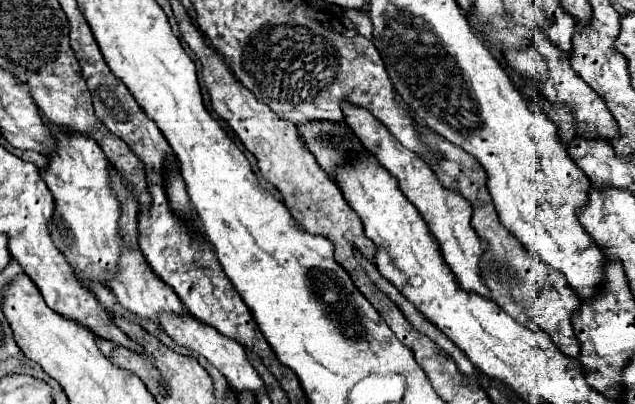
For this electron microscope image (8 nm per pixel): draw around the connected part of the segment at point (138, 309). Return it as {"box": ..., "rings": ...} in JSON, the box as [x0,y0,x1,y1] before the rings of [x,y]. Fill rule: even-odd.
{"box":[110,245,186,327],"rings":[[[122,245],[122,257],[120,257],[120,275],[116,275],[116,279],[112,279],[112,287],[110,287],[118,299],[118,303],[136,313],[142,319],[152,321],[154,325],[160,327],[160,315],[162,313],[176,313],[176,315],[186,315],[184,305],[180,303],[180,299],[176,299],[176,293],[166,285],[160,283],[160,279],[156,279],[156,275],[152,275],[152,269],[146,265],[144,257],[140,251],[130,251],[126,245]]]}

